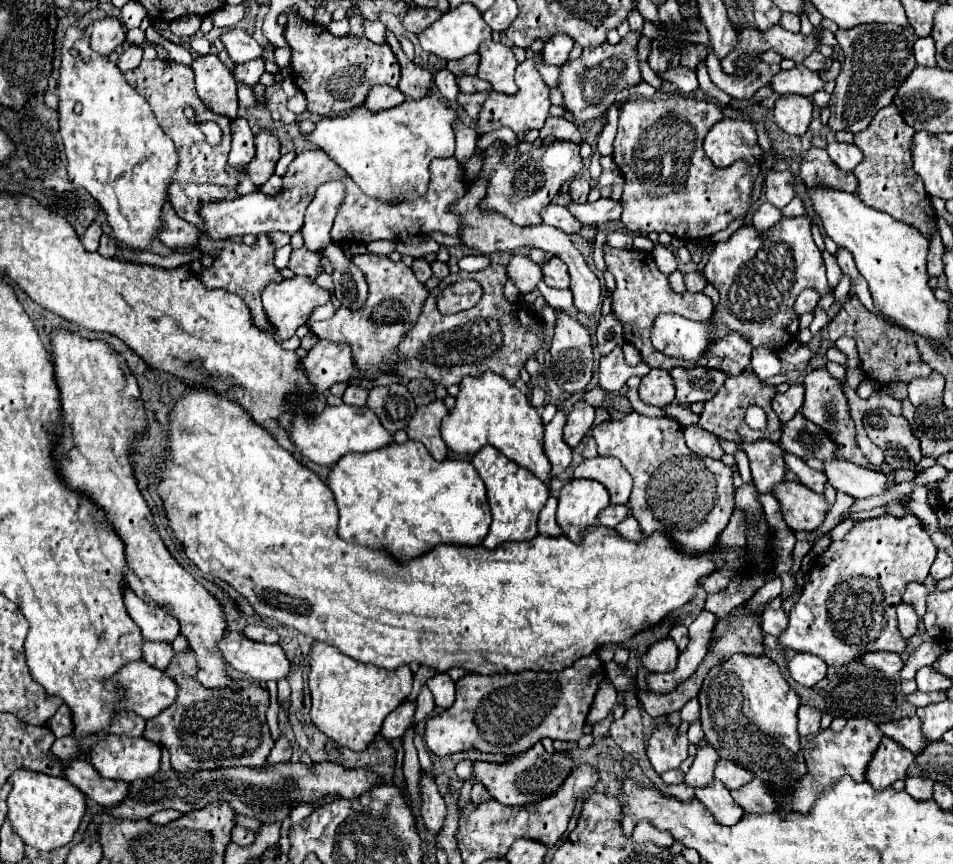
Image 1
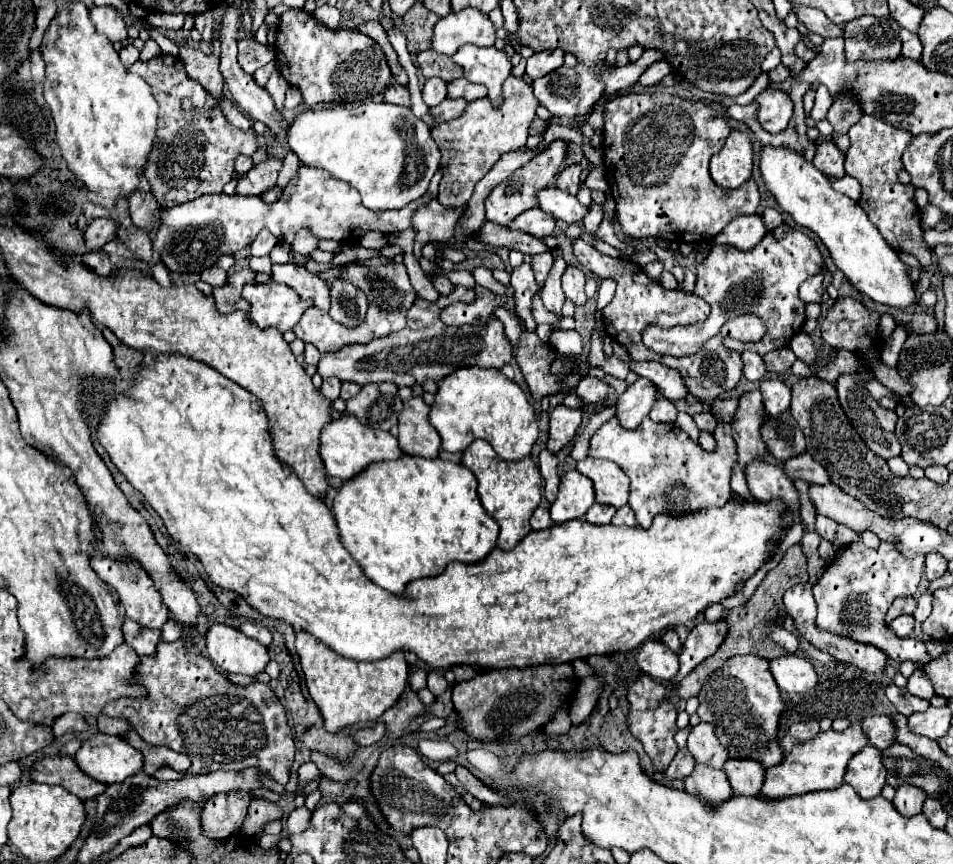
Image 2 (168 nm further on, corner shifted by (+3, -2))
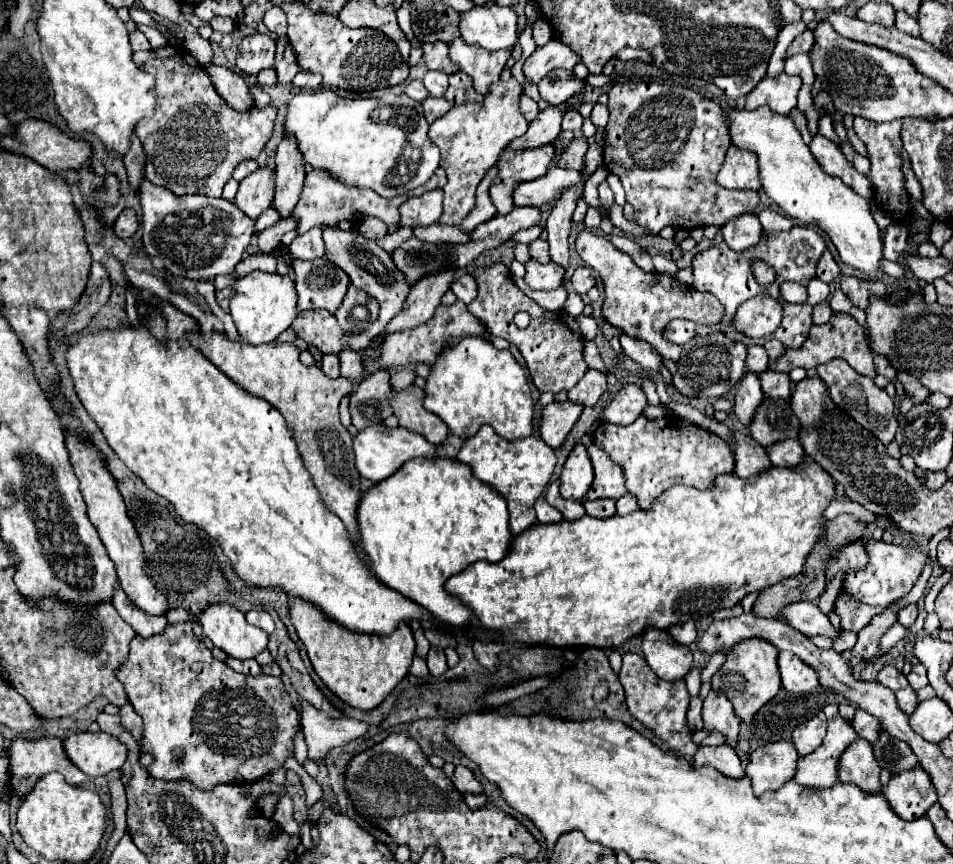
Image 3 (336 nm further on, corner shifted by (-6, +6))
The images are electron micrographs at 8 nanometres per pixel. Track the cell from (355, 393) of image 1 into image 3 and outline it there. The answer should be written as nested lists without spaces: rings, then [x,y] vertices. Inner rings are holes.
[[[342,350],[340,352],[340,372],[344,378],[360,384],[364,380],[364,368],[360,362],[360,352],[354,350]]]

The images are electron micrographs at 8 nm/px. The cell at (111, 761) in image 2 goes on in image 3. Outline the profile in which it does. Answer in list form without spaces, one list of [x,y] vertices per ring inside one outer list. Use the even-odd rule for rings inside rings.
[[[78,732],[64,740],[68,758],[88,776],[104,776],[124,766],[128,748],[106,732]]]

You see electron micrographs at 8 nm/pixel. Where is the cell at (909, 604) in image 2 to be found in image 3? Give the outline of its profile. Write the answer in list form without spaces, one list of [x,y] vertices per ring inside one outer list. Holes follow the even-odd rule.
[[[890,604],[882,614],[878,614],[876,618],[872,618],[872,622],[858,632],[858,642],[856,646],[848,652],[842,652],[842,656],[846,660],[850,660],[852,656],[862,656],[862,658],[872,658],[878,654],[880,650],[880,638],[884,636],[884,632],[888,628],[892,628],[898,620],[898,604]]]

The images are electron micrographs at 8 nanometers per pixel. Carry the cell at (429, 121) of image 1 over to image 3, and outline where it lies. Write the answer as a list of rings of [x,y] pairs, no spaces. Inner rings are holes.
[[[318,90],[318,92],[302,92],[296,94],[288,104],[288,116],[284,122],[284,130],[298,138],[300,152],[304,162],[312,168],[326,168],[338,180],[346,184],[356,184],[362,188],[372,188],[384,198],[394,198],[400,194],[408,194],[414,188],[426,184],[436,168],[440,166],[440,150],[428,138],[430,124],[424,118],[422,104],[408,98],[406,94],[386,94],[382,98],[346,98],[339,96],[334,90]],[[344,124],[386,124],[386,126],[344,126]]]

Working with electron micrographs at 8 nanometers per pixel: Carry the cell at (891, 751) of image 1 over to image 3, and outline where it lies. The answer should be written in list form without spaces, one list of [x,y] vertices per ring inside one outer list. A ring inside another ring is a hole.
[[[862,738],[854,740],[840,758],[840,782],[854,782],[864,792],[880,792],[880,772],[882,768],[872,754],[872,744]]]

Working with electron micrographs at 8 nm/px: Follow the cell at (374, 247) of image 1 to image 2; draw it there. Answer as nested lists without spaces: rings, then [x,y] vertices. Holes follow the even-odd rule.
[[[371,231],[359,238],[359,244],[367,249],[381,249],[388,243],[387,235]]]

